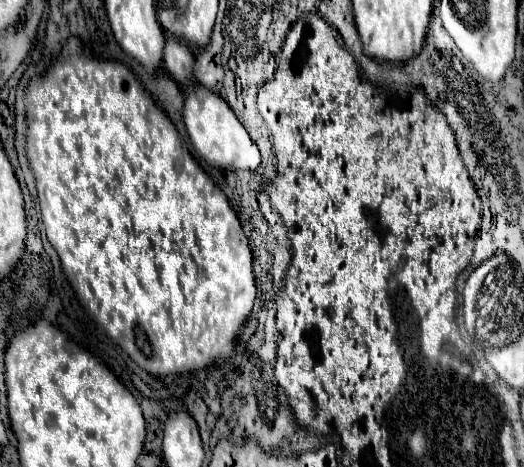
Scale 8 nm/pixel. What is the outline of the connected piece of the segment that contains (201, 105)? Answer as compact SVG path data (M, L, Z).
M197 82L185 86L185 104L183 104L183 122L189 132L189 140L197 154L207 160L207 164L217 168L237 168L237 170L255 170L261 164L257 146L251 142L245 126L239 122L231 106L211 90L203 90Z

